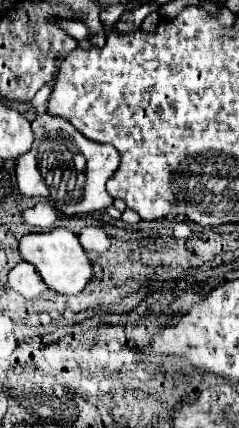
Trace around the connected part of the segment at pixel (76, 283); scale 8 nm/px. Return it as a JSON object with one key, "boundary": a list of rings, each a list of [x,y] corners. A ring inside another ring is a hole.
{"boundary":[[[56,227],[46,233],[30,233],[20,239],[20,253],[28,263],[32,263],[38,269],[44,283],[62,295],[80,293],[94,275],[92,263],[90,263],[86,251],[82,249],[78,235],[72,233],[70,229]]]}

